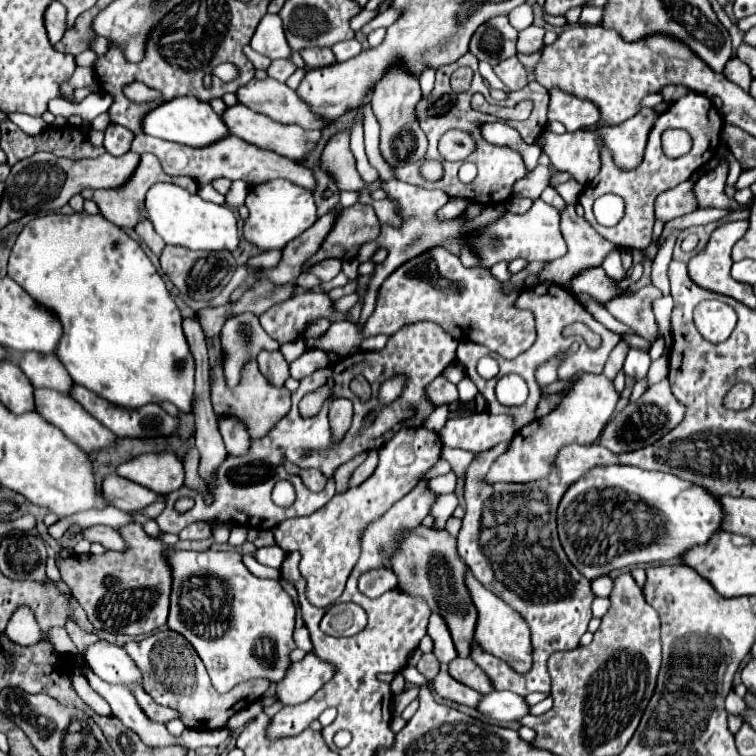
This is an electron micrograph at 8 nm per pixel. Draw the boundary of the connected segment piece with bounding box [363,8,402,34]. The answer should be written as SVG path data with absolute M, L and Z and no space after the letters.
M387 8L383 10L377 18L373 18L369 24L365 24L365 26L363 26L363 32L369 34L369 32L375 30L375 28L388 28L401 16L401 14L402 11L397 8Z

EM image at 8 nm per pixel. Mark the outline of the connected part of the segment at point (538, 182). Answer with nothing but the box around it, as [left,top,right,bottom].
[513,166,551,198]

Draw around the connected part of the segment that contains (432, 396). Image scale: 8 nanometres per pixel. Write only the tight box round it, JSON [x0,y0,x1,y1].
[425,376,459,406]

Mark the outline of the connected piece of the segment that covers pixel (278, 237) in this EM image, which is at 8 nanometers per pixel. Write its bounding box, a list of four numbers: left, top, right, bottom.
[243,179,317,250]

